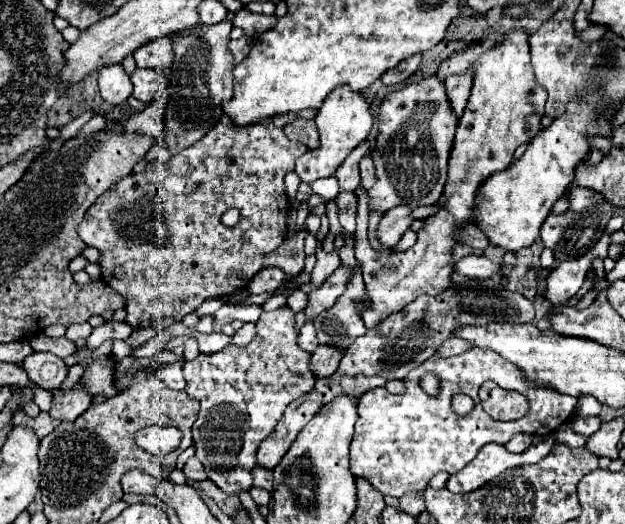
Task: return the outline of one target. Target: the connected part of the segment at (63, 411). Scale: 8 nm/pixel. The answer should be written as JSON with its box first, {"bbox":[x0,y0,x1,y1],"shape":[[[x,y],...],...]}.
{"bbox":[50,384,92,422],"shape":[[[76,384],[70,392],[54,394],[54,406],[50,410],[50,416],[62,422],[74,422],[82,412],[86,412],[90,402],[92,398]]]}

